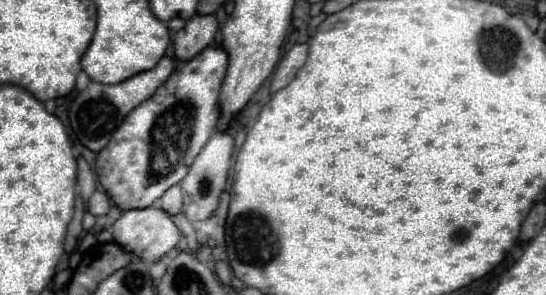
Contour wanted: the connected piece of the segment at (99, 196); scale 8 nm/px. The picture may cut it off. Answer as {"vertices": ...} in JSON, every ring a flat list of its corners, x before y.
{"vertices":[[94,192,90,196,90,200,88,200,88,212,90,214,102,216,102,214,108,212,108,208,110,208,110,200,108,200,108,196,104,192]]}

